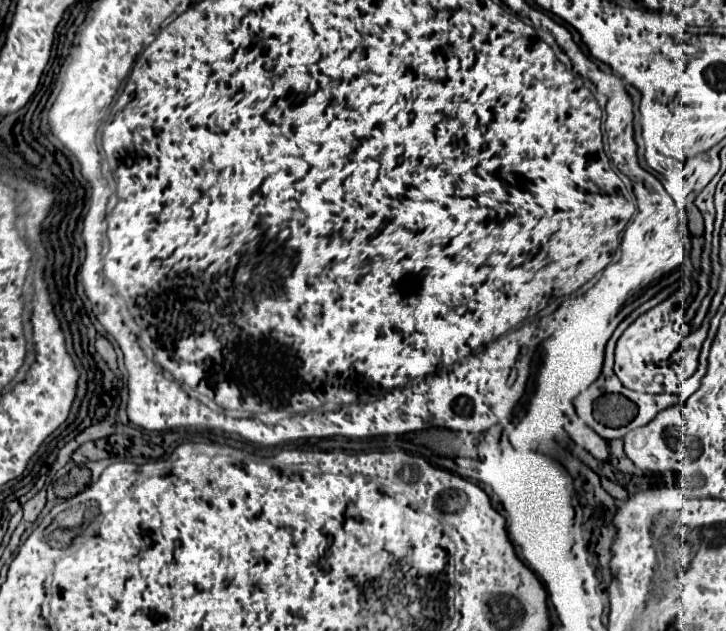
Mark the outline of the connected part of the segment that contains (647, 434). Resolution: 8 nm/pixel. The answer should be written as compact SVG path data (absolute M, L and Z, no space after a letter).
M658 413L654 421L630 431L624 437L624 453L630 461L644 471L670 471L670 459L674 451L668 449L668 441L676 437L674 415Z

